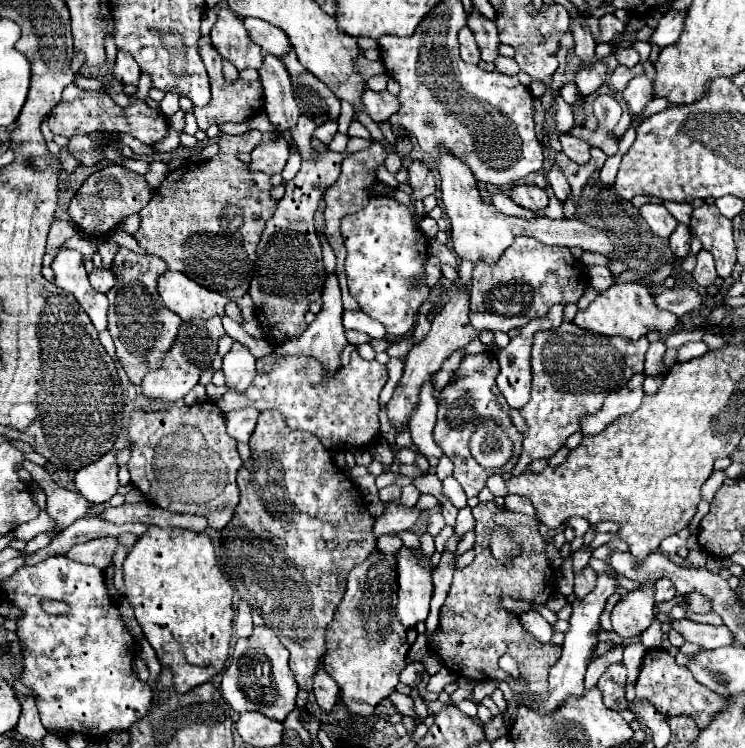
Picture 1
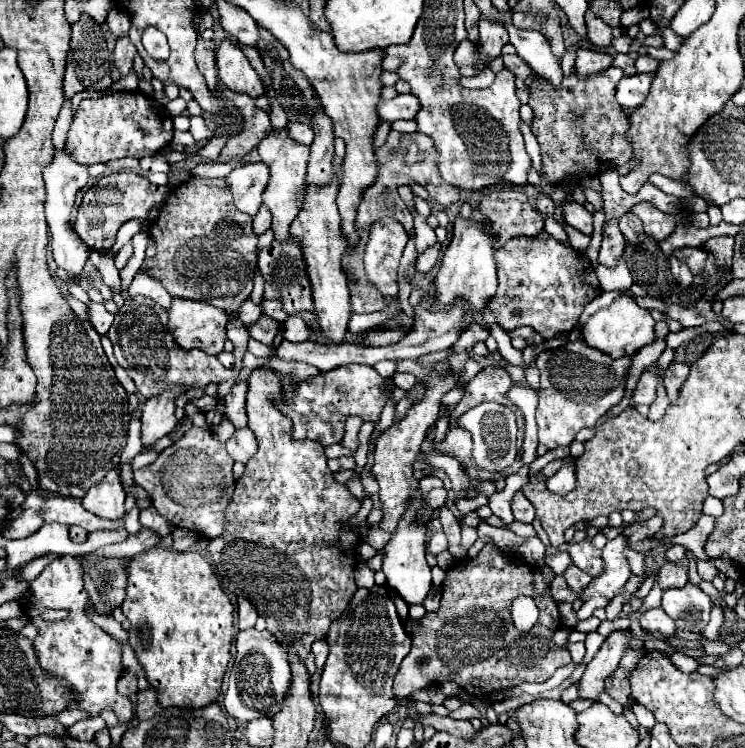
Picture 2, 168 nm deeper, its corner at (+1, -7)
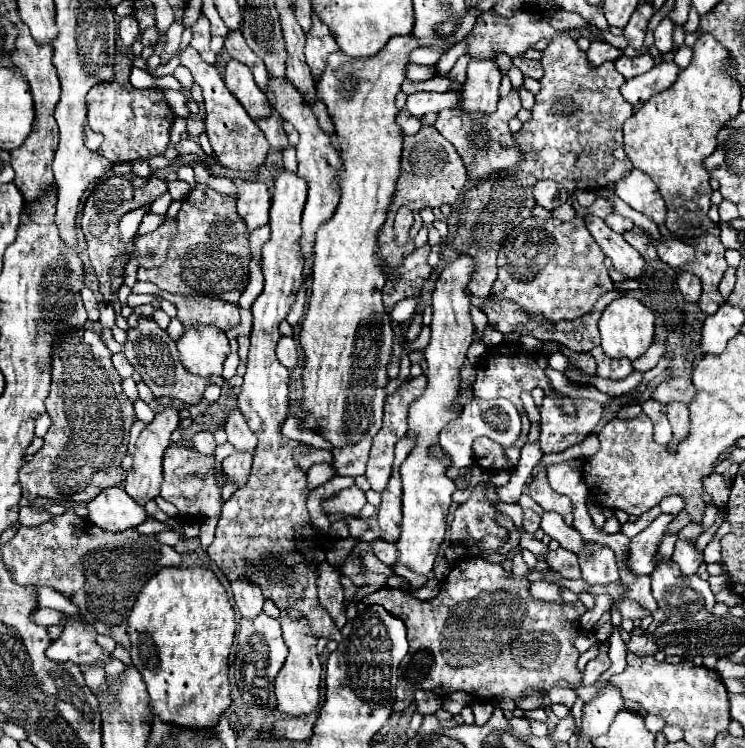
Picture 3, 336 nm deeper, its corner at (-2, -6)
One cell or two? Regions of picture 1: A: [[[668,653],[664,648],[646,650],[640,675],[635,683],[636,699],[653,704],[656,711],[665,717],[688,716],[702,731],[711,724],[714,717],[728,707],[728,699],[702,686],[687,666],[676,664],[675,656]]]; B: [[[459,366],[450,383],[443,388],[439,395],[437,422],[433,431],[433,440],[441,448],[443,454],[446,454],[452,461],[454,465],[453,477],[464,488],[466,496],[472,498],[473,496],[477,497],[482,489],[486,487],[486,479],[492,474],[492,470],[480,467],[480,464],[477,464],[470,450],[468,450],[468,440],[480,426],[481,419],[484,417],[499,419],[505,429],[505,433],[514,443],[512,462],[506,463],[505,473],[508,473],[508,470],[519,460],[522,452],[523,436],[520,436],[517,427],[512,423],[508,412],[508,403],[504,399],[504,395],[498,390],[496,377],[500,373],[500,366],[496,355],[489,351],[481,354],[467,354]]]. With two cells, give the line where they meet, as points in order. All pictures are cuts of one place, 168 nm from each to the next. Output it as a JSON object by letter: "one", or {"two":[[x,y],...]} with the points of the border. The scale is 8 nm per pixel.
{"A":"one","B":"one"}

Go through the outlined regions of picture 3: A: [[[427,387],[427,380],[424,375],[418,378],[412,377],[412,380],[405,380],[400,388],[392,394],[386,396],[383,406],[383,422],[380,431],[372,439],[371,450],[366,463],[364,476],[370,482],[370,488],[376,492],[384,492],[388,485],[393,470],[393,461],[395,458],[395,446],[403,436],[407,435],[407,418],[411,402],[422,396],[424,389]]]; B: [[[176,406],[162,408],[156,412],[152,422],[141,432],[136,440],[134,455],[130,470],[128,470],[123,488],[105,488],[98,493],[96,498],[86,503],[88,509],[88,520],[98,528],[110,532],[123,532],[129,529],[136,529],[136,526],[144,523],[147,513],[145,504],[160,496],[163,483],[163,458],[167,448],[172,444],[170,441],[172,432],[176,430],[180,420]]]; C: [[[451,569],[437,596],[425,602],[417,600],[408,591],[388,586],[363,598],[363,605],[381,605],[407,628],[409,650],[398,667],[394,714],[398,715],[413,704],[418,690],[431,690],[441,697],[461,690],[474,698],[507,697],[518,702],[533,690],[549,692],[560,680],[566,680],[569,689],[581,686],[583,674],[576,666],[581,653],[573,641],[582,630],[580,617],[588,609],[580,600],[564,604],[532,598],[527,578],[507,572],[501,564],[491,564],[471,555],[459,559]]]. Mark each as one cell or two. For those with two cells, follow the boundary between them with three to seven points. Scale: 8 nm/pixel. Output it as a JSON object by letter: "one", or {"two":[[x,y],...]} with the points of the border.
{"A":"one","B":{"two":[[123,488],[133,499],[143,507]]},"C":"one"}

